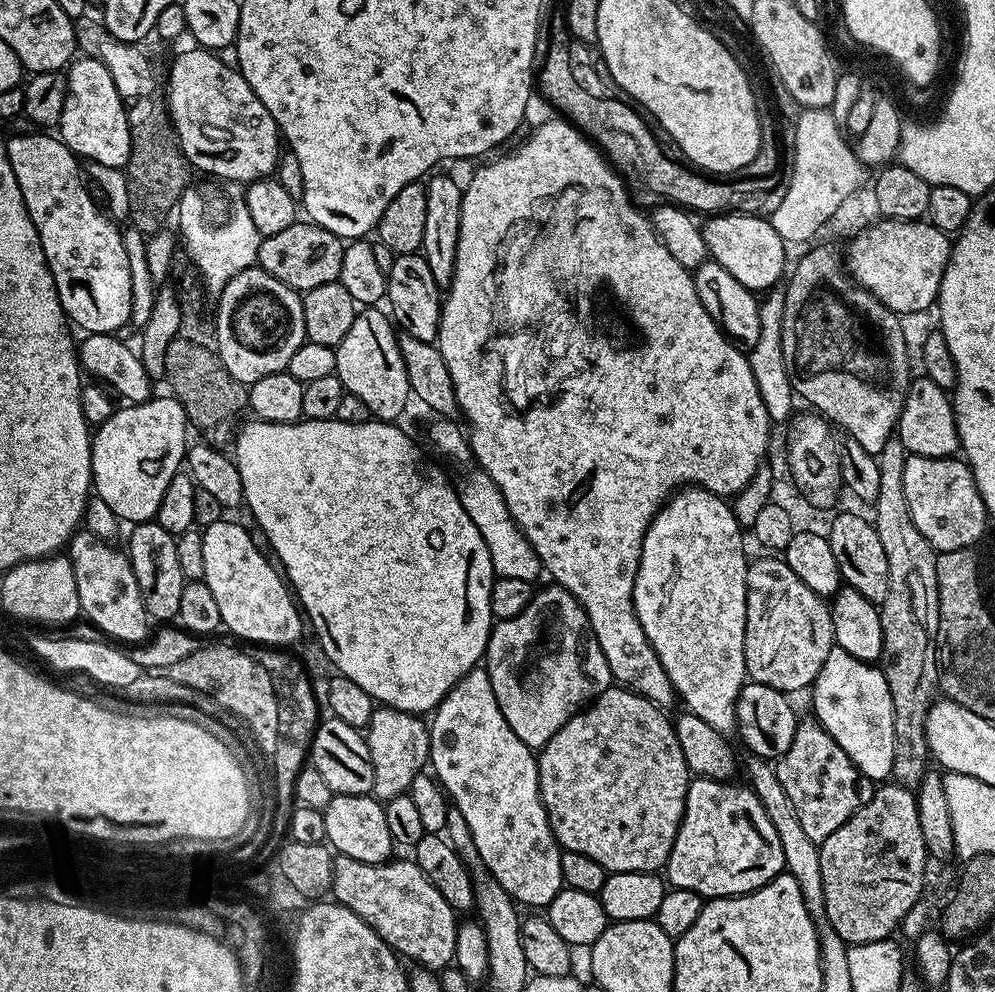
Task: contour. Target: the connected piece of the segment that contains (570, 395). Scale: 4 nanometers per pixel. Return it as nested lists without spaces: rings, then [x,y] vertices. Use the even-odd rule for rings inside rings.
[[[563,118],[555,119],[538,125],[529,134],[528,141],[518,145],[509,156],[500,156],[497,160],[482,165],[473,174],[472,181],[466,184],[462,198],[462,222],[458,226],[458,252],[454,262],[454,274],[451,284],[447,285],[440,310],[438,347],[442,358],[446,358],[446,369],[453,379],[459,411],[468,419],[470,447],[475,463],[480,463],[477,464],[479,471],[485,472],[496,483],[498,490],[502,490],[502,498],[506,498],[506,506],[514,522],[523,530],[525,538],[538,554],[543,571],[547,575],[549,572],[552,575],[551,579],[570,594],[574,594],[577,602],[584,607],[586,618],[598,638],[598,646],[602,646],[602,654],[606,654],[613,681],[630,692],[637,692],[639,696],[647,696],[657,708],[668,710],[672,703],[677,703],[678,697],[666,670],[662,670],[662,662],[658,662],[658,654],[654,654],[654,646],[650,646],[646,638],[646,630],[642,630],[638,622],[638,614],[632,601],[646,530],[652,525],[656,513],[663,508],[664,501],[685,486],[699,486],[710,490],[715,496],[735,497],[765,463],[768,435],[774,429],[774,423],[768,416],[766,405],[759,394],[747,355],[724,335],[716,320],[710,318],[706,306],[702,306],[702,298],[698,298],[693,273],[683,268],[678,258],[674,258],[674,254],[666,250],[666,246],[652,228],[651,219],[645,213],[643,216],[638,209],[632,208],[632,200],[624,189],[625,177],[609,164],[607,156],[576,125],[569,124]],[[532,192],[544,193],[541,194],[540,200],[532,200]],[[532,216],[540,216],[540,220],[532,224]],[[548,304],[560,308],[558,326],[562,328],[562,340],[544,340],[546,336],[540,334],[540,340],[536,342],[540,346],[546,344],[546,350],[530,348],[530,358],[526,358],[526,350],[502,350],[506,342],[526,342],[526,336],[530,336],[532,340],[534,324],[530,324],[528,318],[530,314],[534,314],[534,320],[538,320],[542,318],[540,314],[548,314],[546,310],[538,310],[538,306],[546,308]],[[568,344],[572,350],[582,352],[582,368],[522,366],[528,360],[548,362],[548,358],[554,358],[554,354],[558,356]]]

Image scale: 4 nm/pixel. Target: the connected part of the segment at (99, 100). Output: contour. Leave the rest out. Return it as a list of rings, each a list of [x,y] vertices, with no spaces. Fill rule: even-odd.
[[[76,58],[68,64],[66,75],[68,93],[58,125],[59,139],[63,140],[71,152],[85,161],[93,160],[102,166],[127,169],[134,141],[130,138],[124,103],[114,86],[114,78],[110,78],[110,70],[106,70],[106,66],[102,66],[102,62],[96,59]]]

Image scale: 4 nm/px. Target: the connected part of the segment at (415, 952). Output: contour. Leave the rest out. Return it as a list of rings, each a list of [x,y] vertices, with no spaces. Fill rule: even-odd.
[[[337,855],[331,895],[335,903],[365,917],[369,926],[405,961],[413,960],[413,965],[429,970],[443,970],[453,963],[458,913],[434,890],[415,859],[393,858],[383,864],[367,864]]]

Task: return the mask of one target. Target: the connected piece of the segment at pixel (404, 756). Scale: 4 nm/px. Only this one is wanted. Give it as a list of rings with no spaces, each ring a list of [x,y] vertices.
[[[377,707],[373,711],[366,729],[366,739],[370,750],[370,762],[374,766],[374,786],[371,795],[377,800],[386,802],[395,796],[407,793],[418,773],[425,771],[429,763],[428,730],[419,715],[414,712],[403,712],[397,708]]]

